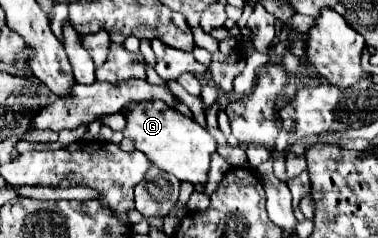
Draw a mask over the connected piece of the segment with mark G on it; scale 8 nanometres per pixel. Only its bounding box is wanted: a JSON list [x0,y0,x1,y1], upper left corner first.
[123,100,217,186]

